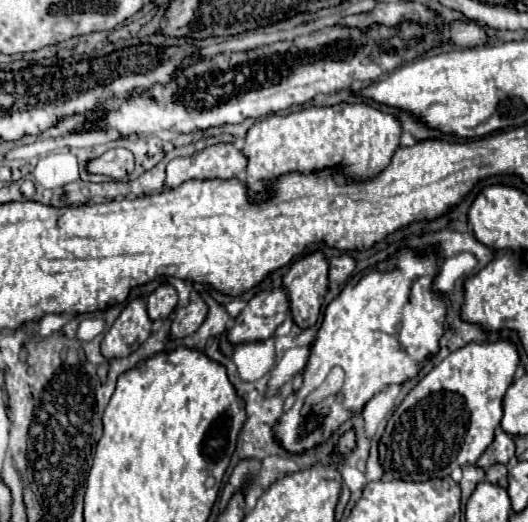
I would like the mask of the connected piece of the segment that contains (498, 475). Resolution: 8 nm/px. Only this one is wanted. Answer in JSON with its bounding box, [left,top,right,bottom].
[487,464,507,488]

